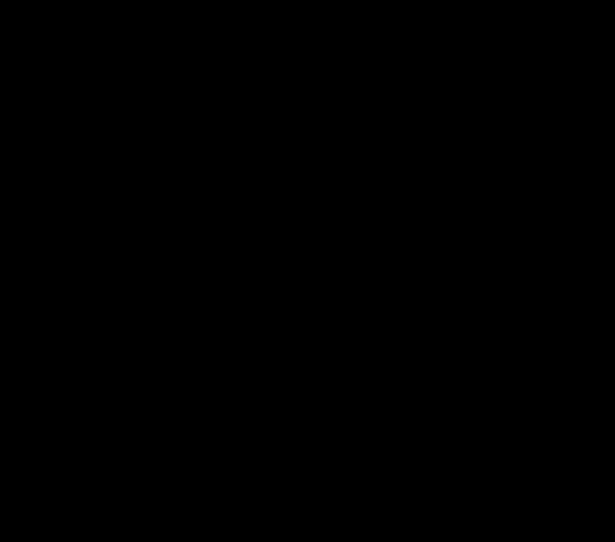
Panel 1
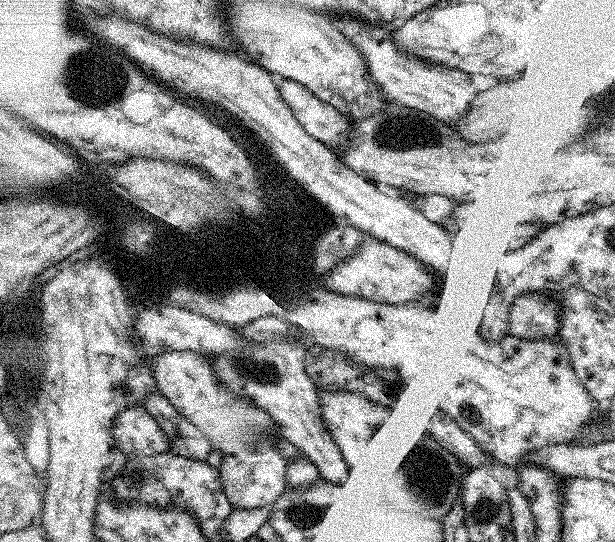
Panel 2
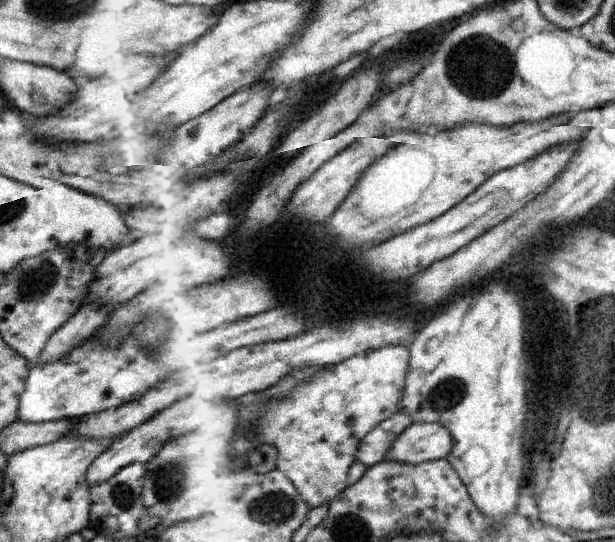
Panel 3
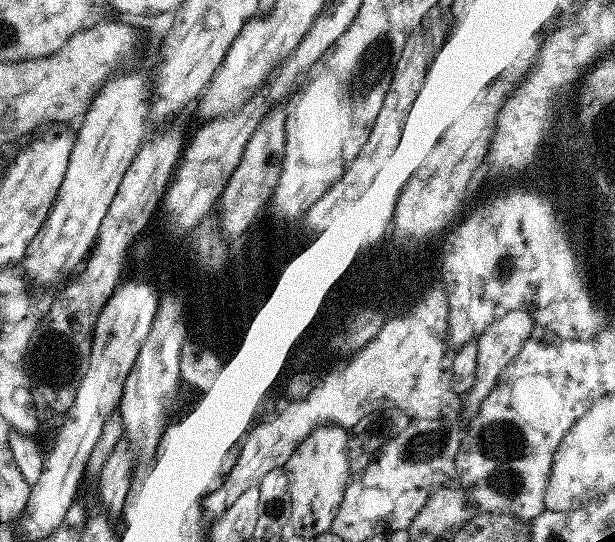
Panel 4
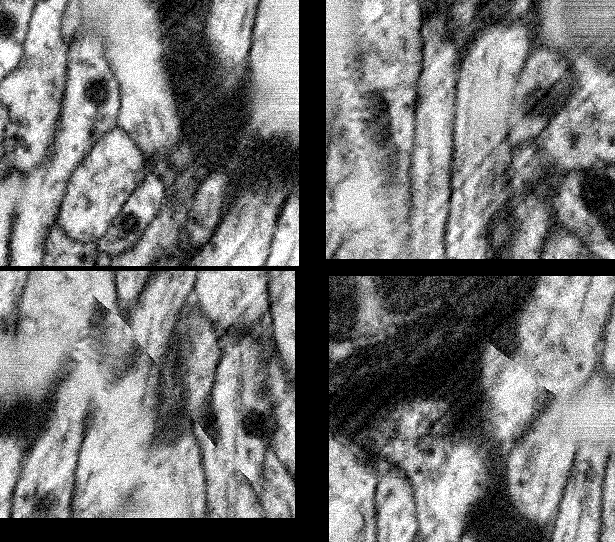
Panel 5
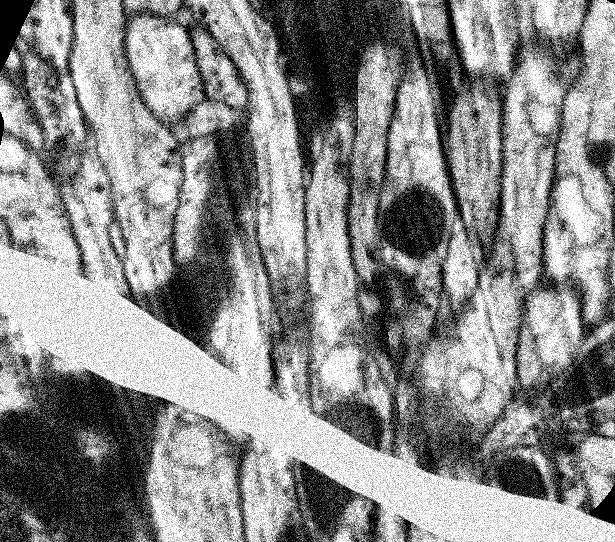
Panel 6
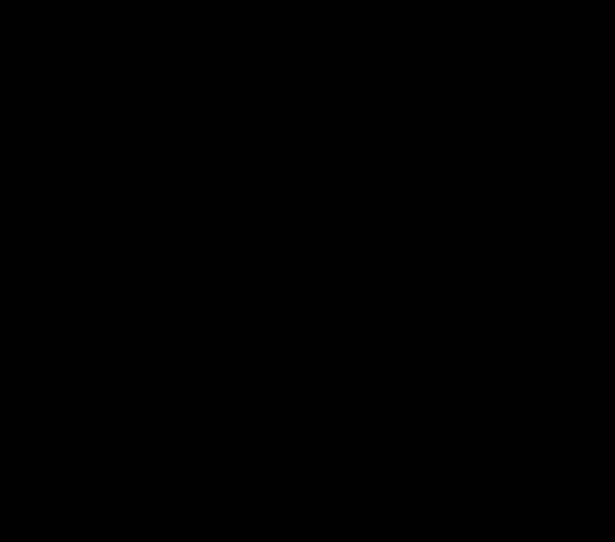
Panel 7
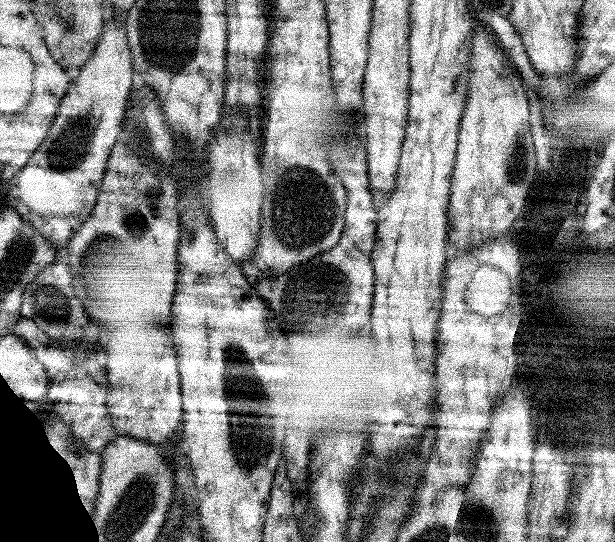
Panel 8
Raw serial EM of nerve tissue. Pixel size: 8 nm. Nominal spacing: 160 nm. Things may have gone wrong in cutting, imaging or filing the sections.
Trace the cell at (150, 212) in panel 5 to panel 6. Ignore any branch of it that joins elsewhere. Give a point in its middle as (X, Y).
(222, 84)

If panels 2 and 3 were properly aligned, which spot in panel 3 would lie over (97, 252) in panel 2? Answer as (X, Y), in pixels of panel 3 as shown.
(482, 255)

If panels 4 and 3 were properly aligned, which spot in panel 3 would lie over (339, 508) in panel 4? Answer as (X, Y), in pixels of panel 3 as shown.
(182, 534)

